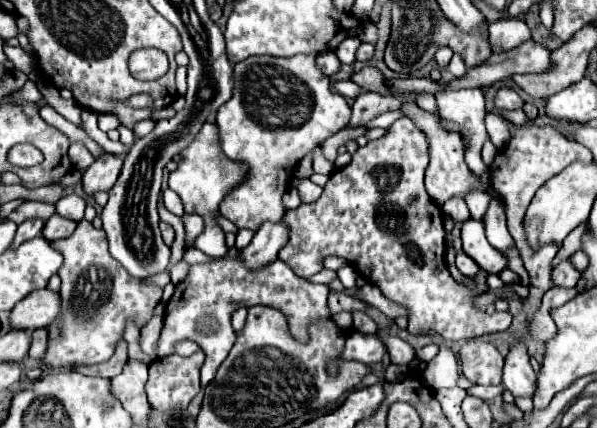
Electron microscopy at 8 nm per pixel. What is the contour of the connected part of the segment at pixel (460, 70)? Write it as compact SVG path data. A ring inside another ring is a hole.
M455 53L451 62L445 66L445 68L441 68L443 72L447 72L447 74L453 74L453 76L461 77L465 75L467 67L461 58L459 58L459 54Z

